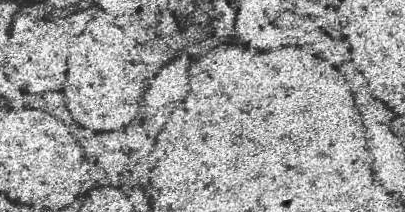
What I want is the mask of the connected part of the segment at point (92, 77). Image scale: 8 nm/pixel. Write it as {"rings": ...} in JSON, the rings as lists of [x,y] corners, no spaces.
{"rings":[[[104,20],[90,22],[80,36],[78,46],[70,48],[64,96],[72,118],[92,132],[118,132],[140,114],[146,70],[140,60],[140,48],[124,32]]]}

